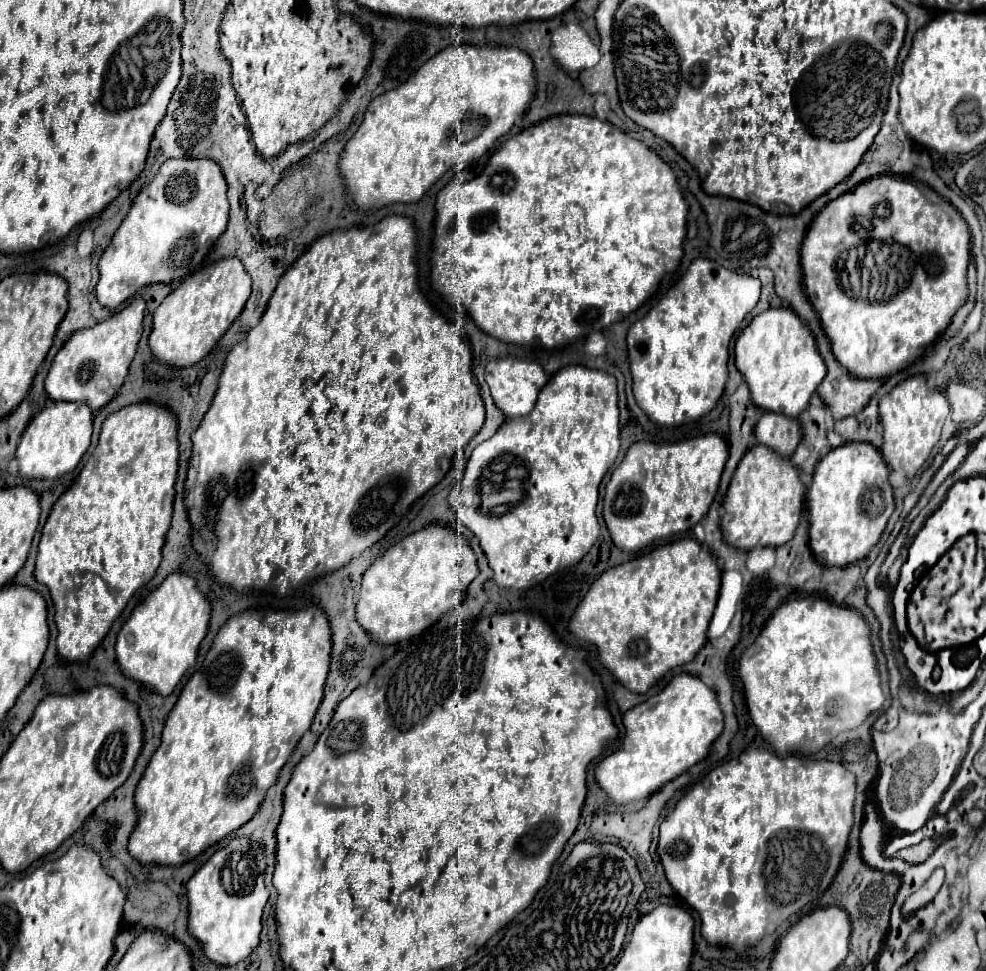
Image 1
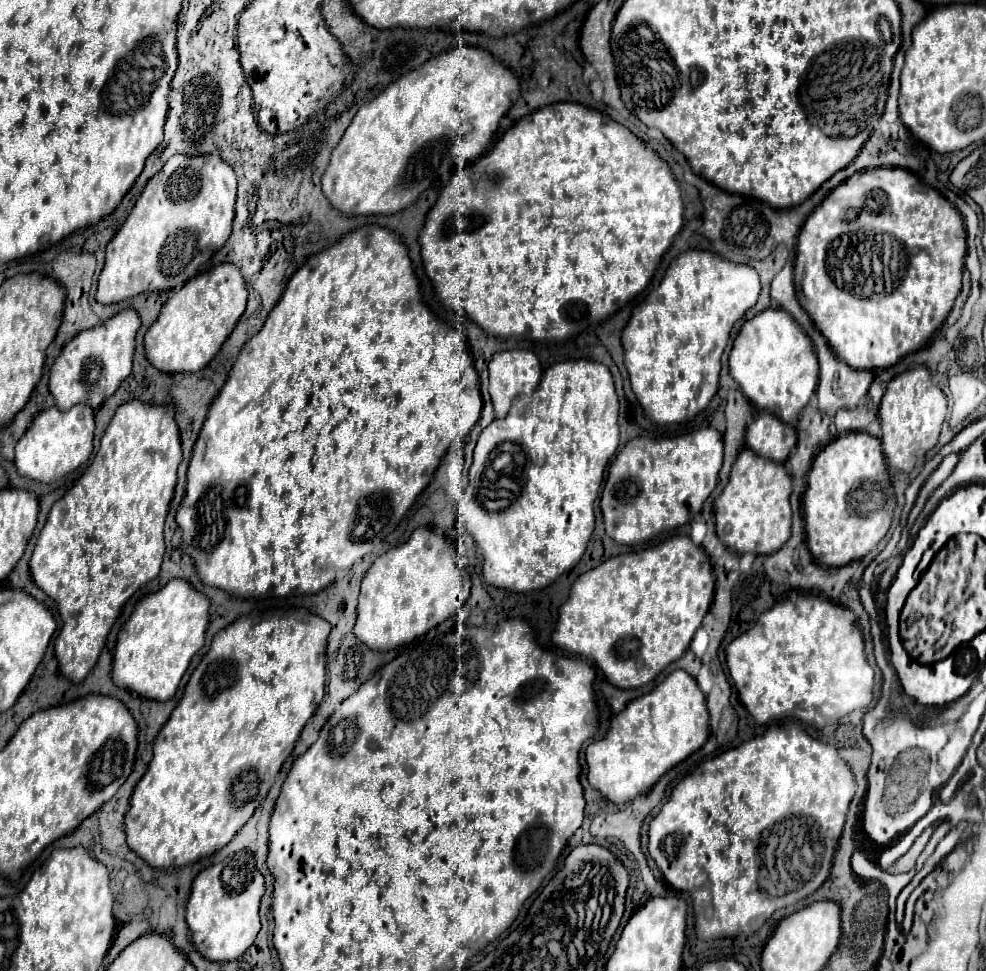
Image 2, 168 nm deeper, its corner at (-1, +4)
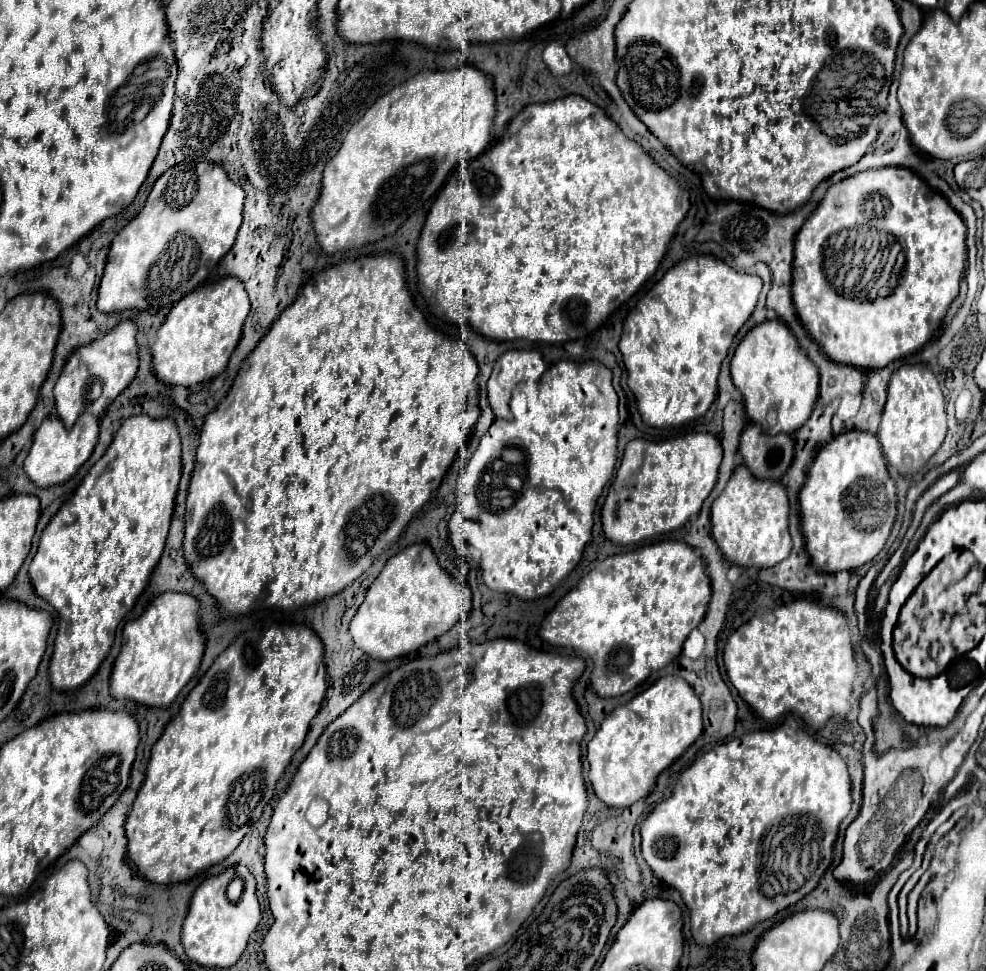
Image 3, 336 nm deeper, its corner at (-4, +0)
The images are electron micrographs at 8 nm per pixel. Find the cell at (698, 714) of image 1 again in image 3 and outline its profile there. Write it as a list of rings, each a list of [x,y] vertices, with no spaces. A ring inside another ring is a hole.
[[[663,676],[649,690],[637,694],[629,704],[613,710],[593,736],[587,746],[589,760],[589,780],[593,784],[595,794],[611,808],[625,808],[647,798],[655,786],[657,776],[667,770],[699,736],[703,734],[703,718],[701,718],[701,700],[695,694],[693,686],[687,684],[679,676]]]

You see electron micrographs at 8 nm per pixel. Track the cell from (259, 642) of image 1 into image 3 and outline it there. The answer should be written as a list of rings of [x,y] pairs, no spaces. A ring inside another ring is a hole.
[[[305,624],[270,625],[251,628],[251,630],[243,632],[241,636],[237,636],[235,642],[215,658],[211,668],[205,672],[205,676],[199,680],[199,684],[189,692],[185,702],[181,704],[179,714],[165,726],[161,738],[153,746],[151,760],[149,760],[149,766],[147,766],[147,772],[145,772],[145,782],[143,782],[141,790],[137,792],[133,808],[131,808],[131,812],[127,816],[127,822],[125,822],[125,832],[127,832],[127,840],[129,840],[127,854],[129,854],[131,862],[137,866],[139,874],[145,880],[157,882],[157,884],[185,882],[185,880],[193,878],[197,872],[207,870],[217,862],[223,862],[239,846],[241,838],[253,828],[253,824],[261,816],[263,806],[273,798],[275,784],[281,778],[281,774],[287,768],[287,764],[291,762],[291,756],[303,744],[305,734],[309,730],[309,724],[315,718],[315,714],[319,712],[319,706],[321,706],[321,702],[325,698],[325,692],[327,692],[327,682],[325,682],[323,642]]]

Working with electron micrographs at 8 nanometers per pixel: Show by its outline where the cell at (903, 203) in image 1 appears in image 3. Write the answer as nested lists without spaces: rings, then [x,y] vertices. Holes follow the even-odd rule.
[[[893,166],[893,168],[865,170],[829,188],[817,210],[799,230],[795,238],[795,260],[793,260],[793,304],[809,336],[823,348],[823,352],[831,360],[839,364],[857,366],[863,370],[885,368],[889,362],[905,358],[915,350],[921,350],[933,338],[951,302],[959,294],[959,282],[965,272],[965,260],[967,250],[965,250],[963,218],[951,208],[951,204],[937,190],[933,190],[909,168]],[[859,226],[871,226],[879,228],[879,232],[891,232],[893,240],[897,242],[895,264],[891,266],[891,272],[899,274],[899,282],[889,296],[879,300],[859,300],[839,296],[835,288],[831,288],[831,284],[823,280],[823,240],[827,240],[827,236],[833,236],[835,232]]]

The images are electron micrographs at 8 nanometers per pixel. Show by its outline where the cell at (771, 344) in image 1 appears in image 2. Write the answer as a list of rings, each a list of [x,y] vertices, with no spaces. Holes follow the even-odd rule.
[[[768,308],[742,324],[728,356],[728,368],[730,368],[730,376],[740,384],[744,396],[756,408],[768,410],[786,424],[798,420],[802,408],[808,404],[810,396],[814,394],[818,380],[818,364],[816,364],[816,354],[812,352],[812,342],[802,332],[802,328],[792,320],[792,316],[788,316],[788,312],[784,312],[782,308]]]

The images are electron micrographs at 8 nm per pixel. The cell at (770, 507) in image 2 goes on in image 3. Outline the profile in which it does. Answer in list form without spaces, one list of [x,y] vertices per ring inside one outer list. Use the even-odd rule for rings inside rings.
[[[745,466],[735,468],[723,494],[711,508],[713,538],[725,560],[739,566],[767,568],[779,564],[791,552],[789,536],[789,498],[779,480],[759,480]]]

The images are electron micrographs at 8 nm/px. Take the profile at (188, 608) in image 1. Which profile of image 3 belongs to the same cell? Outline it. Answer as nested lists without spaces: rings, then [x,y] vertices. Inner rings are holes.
[[[181,592],[157,596],[147,610],[127,622],[121,632],[121,652],[111,674],[111,694],[145,706],[167,708],[199,670],[205,638],[199,630],[199,602]]]

